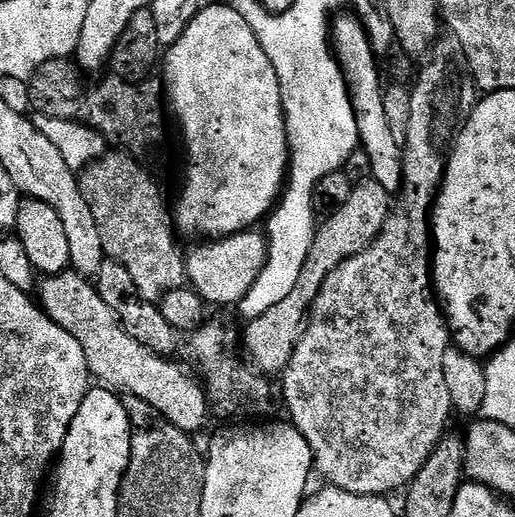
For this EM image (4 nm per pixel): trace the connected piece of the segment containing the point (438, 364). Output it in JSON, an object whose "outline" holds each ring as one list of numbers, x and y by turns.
{"outline":[[443,34,434,41,430,49,431,57,427,65,420,67,417,79,411,88,411,101,413,102,413,114,409,117,409,134,407,142,403,145,403,186,394,201,389,215,385,218,385,226,381,234,367,247,361,250,361,254,353,254,321,286,317,298,311,307,311,315,307,321,307,327,303,330,303,336,297,342,297,350,293,350,293,358,287,364,287,371,282,373,283,396,287,399,287,412,290,423,303,435,305,442,309,442,311,453,315,459,314,471,324,476,326,483,333,488,340,488,349,494,358,496,390,497,390,492,406,489,414,476,419,473,421,466,433,454,433,450,443,441,448,431,447,423,453,417,451,399,449,398,449,386,445,386,445,350,452,343,453,336,449,331,449,325,444,309,433,291,433,241,431,239,431,209,435,206,435,198,439,195,439,186,443,182,443,176,447,172,447,157,449,149,454,145,457,137,469,122,477,103,477,89,475,80,471,77,471,68,467,64,467,56,463,52,461,42,455,36]]}

